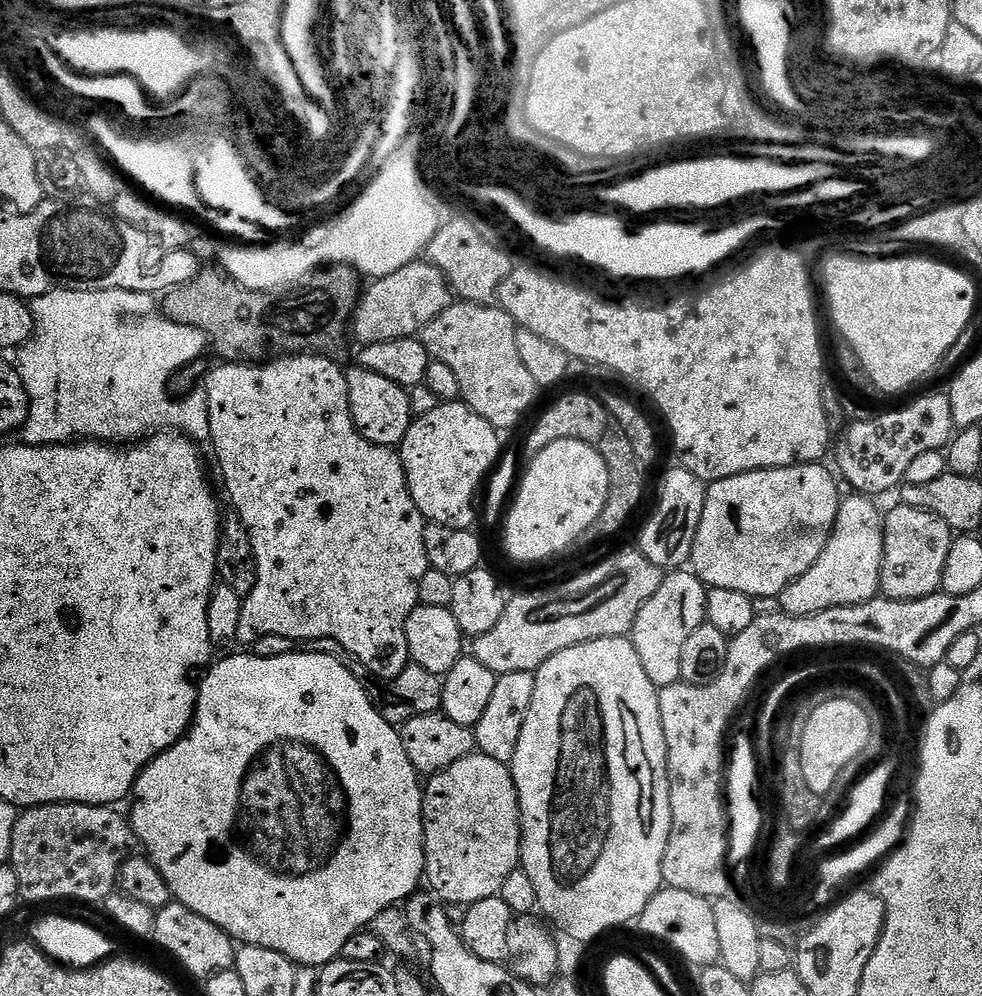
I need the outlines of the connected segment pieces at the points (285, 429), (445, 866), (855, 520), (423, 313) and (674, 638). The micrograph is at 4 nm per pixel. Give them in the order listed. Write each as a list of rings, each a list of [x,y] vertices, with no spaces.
[[[297,354],[281,356],[279,360],[269,360],[263,364],[220,362],[217,365],[209,374],[208,381],[204,384],[205,394],[203,393],[210,418],[210,444],[216,447],[216,456],[220,459],[220,472],[224,475],[228,496],[236,507],[233,508],[235,515],[239,516],[250,534],[254,558],[258,562],[256,585],[245,599],[242,622],[238,626],[240,640],[248,643],[248,646],[255,645],[257,636],[266,634],[278,634],[297,642],[331,640],[333,645],[340,647],[341,644],[358,663],[365,664],[376,675],[377,681],[387,682],[398,678],[398,674],[402,674],[402,670],[410,663],[406,622],[420,604],[420,583],[429,569],[424,541],[426,521],[408,489],[399,451],[378,446],[358,431],[350,414],[345,369],[327,356]]]
[[[477,750],[471,752],[466,758],[458,758],[458,762],[454,762],[454,766],[436,773],[427,781],[424,788],[424,871],[427,883],[432,883],[431,891],[445,905],[467,906],[474,902],[482,902],[482,898],[498,896],[506,878],[510,878],[512,871],[518,867],[520,867],[520,799],[509,765],[498,762],[498,758],[490,758],[485,752]]]
[[[848,494],[840,501],[836,527],[826,542],[818,562],[806,570],[779,595],[781,609],[789,616],[813,616],[822,610],[864,604],[877,599],[884,566],[885,513],[867,494]]]
[[[421,258],[415,264],[402,266],[402,270],[394,270],[394,274],[372,280],[361,295],[350,328],[354,336],[356,332],[361,345],[390,342],[403,336],[416,338],[452,303],[454,293],[448,277],[435,264]]]
[[[685,570],[673,576],[665,575],[660,581],[656,593],[638,610],[638,618],[630,633],[632,645],[638,650],[638,658],[642,658],[642,666],[646,670],[646,678],[654,682],[657,690],[681,683],[682,650],[686,650],[686,642],[690,634],[705,624],[708,618],[706,602],[708,588],[696,577],[695,572]]]

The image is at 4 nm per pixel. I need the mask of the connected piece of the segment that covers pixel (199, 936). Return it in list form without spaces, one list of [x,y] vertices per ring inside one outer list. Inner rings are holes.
[[[171,902],[156,913],[156,930],[154,940],[157,940],[174,959],[192,976],[207,978],[215,972],[227,972],[236,963],[237,945],[232,937],[226,935],[221,928],[214,926],[206,918],[194,914],[184,904]]]

